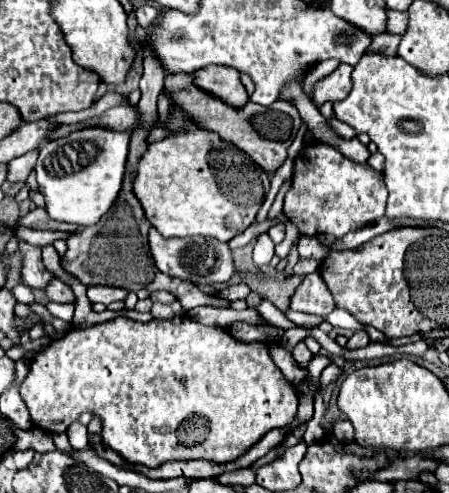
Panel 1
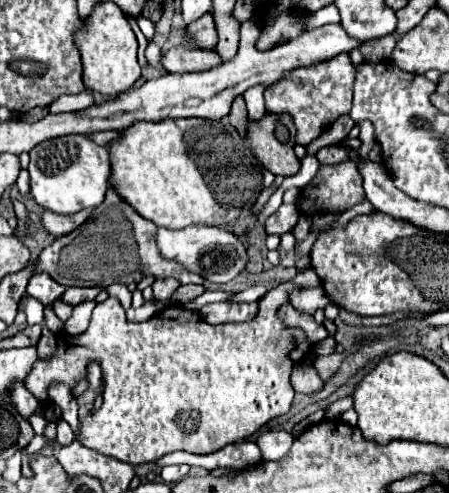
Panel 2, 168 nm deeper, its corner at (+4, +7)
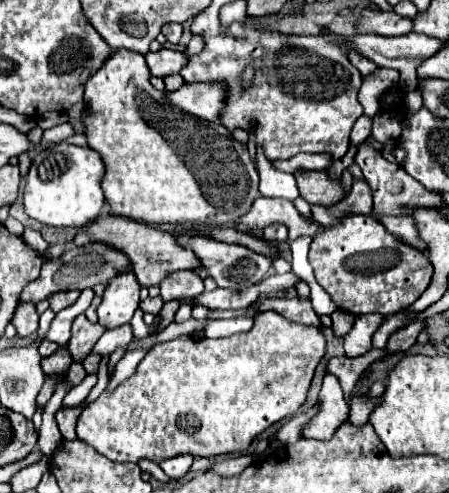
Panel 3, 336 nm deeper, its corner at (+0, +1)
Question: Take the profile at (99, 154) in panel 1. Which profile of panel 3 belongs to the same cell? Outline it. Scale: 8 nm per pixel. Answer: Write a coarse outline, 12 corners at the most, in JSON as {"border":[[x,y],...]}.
{"border":[[52,145],[34,155],[26,213],[52,227],[100,215],[102,157]]}

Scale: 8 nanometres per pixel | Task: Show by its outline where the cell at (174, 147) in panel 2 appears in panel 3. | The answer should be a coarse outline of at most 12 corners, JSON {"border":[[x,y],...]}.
{"border":[[144,55],[86,81],[114,215],[224,227],[260,195],[248,147],[170,105]]}

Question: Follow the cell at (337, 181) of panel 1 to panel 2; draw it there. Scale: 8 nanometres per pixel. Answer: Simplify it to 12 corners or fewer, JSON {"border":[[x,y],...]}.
{"border":[[354,161],[322,165],[300,213],[346,211],[364,199]]}

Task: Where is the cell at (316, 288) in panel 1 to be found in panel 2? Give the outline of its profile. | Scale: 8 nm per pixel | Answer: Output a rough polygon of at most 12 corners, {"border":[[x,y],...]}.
{"border":[[116,297],[26,389],[50,405],[96,359],[80,443],[130,465],[214,453],[290,411],[312,343],[278,319],[182,305],[128,323]]}

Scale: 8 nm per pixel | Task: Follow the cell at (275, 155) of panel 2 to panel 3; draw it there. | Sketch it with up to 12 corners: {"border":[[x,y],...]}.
{"border":[[326,171],[294,173],[300,197],[334,205],[344,197],[340,181]]}

